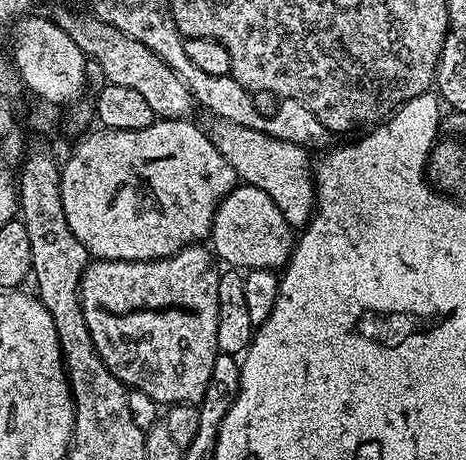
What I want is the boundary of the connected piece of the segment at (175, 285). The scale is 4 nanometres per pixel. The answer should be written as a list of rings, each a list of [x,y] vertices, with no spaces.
[[[204,245],[188,246],[166,258],[147,260],[146,262],[132,262],[131,260],[107,260],[98,258],[90,261],[89,267],[81,277],[81,307],[83,316],[87,320],[87,328],[91,332],[91,340],[107,368],[129,390],[142,390],[151,396],[158,404],[172,404],[178,406],[184,402],[199,404],[203,400],[203,392],[207,392],[207,380],[211,380],[211,368],[215,368],[218,356],[217,329],[219,328],[219,280],[222,271],[217,270],[218,263],[214,255]]]

